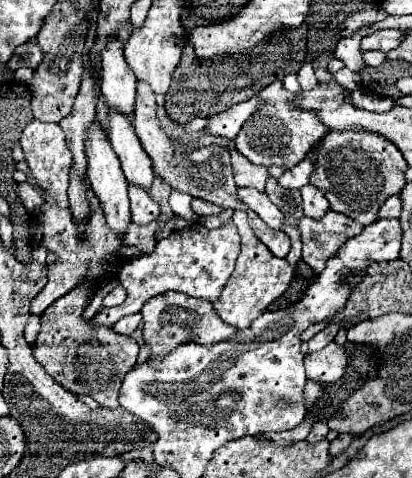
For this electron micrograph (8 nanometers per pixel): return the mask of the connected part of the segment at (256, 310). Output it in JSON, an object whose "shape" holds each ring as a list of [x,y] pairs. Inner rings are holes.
{"shape":[[[234,211],[234,223],[236,223],[238,233],[242,237],[242,251],[238,255],[236,269],[230,275],[230,279],[228,279],[222,295],[216,299],[214,307],[216,307],[218,315],[228,325],[234,325],[236,329],[246,329],[256,317],[260,317],[264,311],[268,311],[268,307],[278,297],[284,295],[284,291],[288,289],[288,285],[292,281],[294,269],[288,265],[286,259],[280,259],[280,257],[272,255],[272,251],[252,233],[248,217],[246,217],[244,211]]]}

